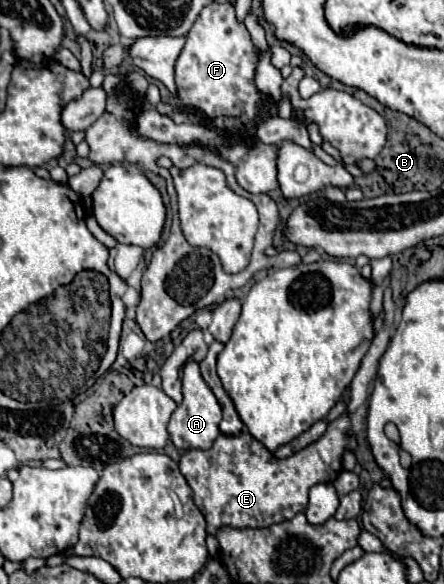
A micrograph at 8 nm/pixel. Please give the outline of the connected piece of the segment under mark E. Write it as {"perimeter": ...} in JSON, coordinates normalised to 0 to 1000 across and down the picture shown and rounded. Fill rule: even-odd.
{"perimeter":[[[773,709],[768,716],[741,723],[736,740],[700,757],[691,767],[664,774],[651,784],[619,784],[583,753],[574,753],[556,733],[538,747],[493,747],[484,760],[466,771],[421,771],[403,788],[403,805],[417,815],[426,836],[435,839],[439,866],[457,877],[466,890],[466,911],[484,914],[498,901],[520,904],[601,904],[610,897],[628,897],[642,890],[655,890],[664,880],[682,877],[691,870],[691,846],[696,836],[723,825],[750,825],[768,801],[768,781],[777,771],[800,771],[804,757],[791,740],[786,716]]]}

